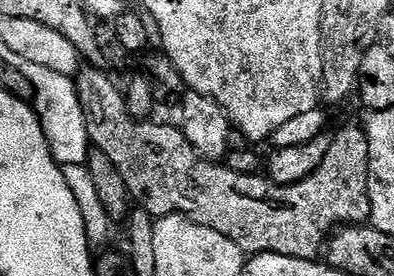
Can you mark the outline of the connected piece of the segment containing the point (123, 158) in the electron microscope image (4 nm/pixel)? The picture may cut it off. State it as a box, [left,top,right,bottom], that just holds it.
[75,66,369,260]

